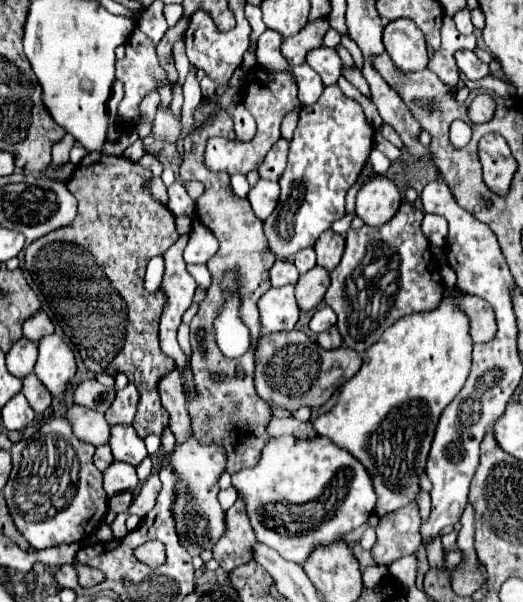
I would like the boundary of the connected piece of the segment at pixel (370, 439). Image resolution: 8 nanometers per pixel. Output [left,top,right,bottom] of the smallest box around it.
[313,287,473,515]

